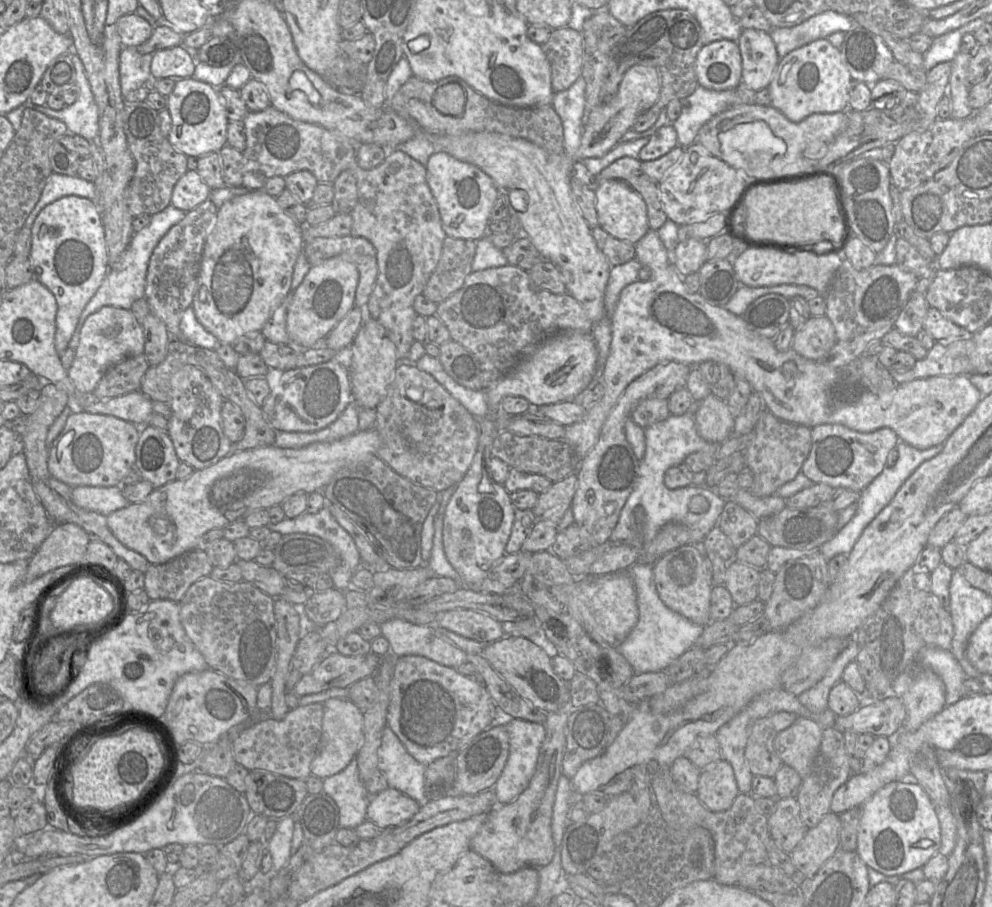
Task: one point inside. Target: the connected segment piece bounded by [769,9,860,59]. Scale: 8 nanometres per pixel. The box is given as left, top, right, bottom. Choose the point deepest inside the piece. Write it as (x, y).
(823, 24)

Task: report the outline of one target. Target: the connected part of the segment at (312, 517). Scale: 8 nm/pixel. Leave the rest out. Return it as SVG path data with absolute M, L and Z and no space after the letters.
M323 507L314 514L305 511L267 527L271 532L282 535L305 533L329 542L340 555L340 564L329 572L334 587L344 592L350 588L354 571L362 565L360 554L350 534L336 521L328 507Z

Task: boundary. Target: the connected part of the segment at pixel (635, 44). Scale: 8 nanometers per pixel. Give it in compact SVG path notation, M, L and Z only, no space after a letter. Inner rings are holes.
M667 9L648 14L635 25L627 27L623 37L608 53L608 64L599 94L601 105L609 103L616 96L623 76L630 67L637 64L654 66L659 71L661 83L658 100L636 119L631 129L636 132L648 130L671 100L686 98L699 86L695 61L702 46L701 26L687 10Z

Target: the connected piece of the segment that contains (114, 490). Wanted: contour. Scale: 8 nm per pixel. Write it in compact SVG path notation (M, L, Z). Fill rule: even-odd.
M76 486L72 488L71 499L78 507L105 516L129 504L121 486Z

